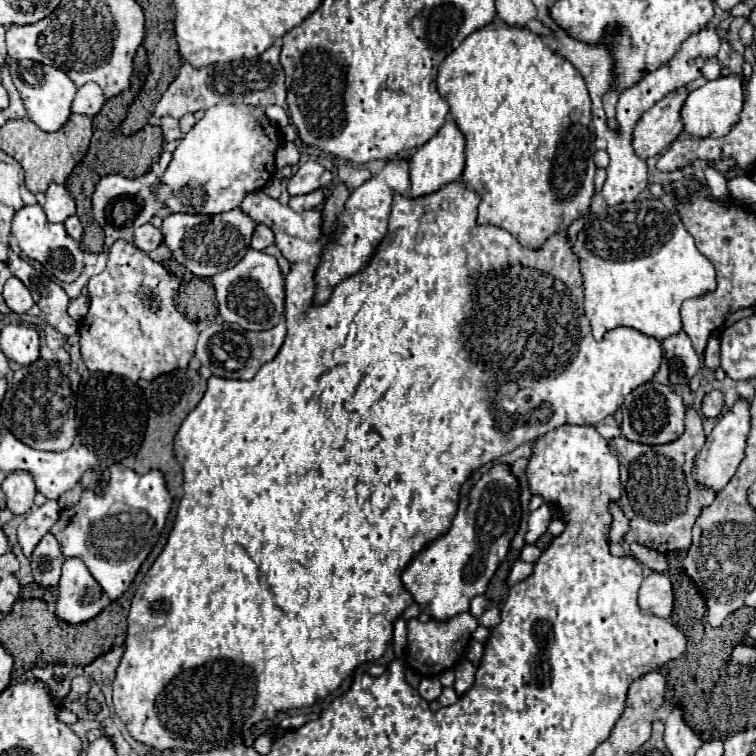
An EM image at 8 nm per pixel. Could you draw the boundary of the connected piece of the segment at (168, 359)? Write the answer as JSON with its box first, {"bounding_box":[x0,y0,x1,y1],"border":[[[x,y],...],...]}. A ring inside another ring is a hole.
{"bounding_box":[80,242,198,380],"border":[[[114,242],[108,266],[88,282],[90,310],[80,322],[80,352],[92,372],[110,372],[130,380],[154,380],[160,374],[188,368],[198,340],[196,324],[174,304],[180,278],[132,242]]]}

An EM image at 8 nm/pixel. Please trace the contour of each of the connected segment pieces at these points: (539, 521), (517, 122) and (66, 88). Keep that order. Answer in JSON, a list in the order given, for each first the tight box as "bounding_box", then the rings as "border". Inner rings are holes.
[{"bounding_box":[526,504,550,544],"border":[[[542,504],[538,510],[534,510],[528,518],[528,530],[526,530],[526,544],[536,544],[536,540],[544,534],[544,530],[550,524],[550,512],[548,512],[548,504]]]},{"bounding_box":[438,18,596,248],"border":[[[498,18],[492,20],[484,28],[470,34],[452,54],[444,58],[444,62],[438,68],[438,92],[448,102],[450,116],[454,118],[454,122],[466,136],[466,168],[462,174],[462,182],[482,196],[482,202],[478,206],[478,224],[492,224],[492,226],[504,228],[514,238],[518,238],[520,244],[528,248],[540,248],[548,236],[568,230],[568,226],[578,216],[588,214],[590,198],[594,194],[594,174],[596,174],[596,166],[592,160],[596,146],[594,146],[594,128],[592,128],[592,114],[590,114],[590,96],[586,90],[586,82],[578,74],[578,70],[566,58],[552,52],[542,36],[530,32],[528,28],[508,26],[500,22]]]},{"bounding_box":[6,58,76,132],"border":[[[8,58],[6,62],[10,66],[10,76],[14,80],[14,86],[20,92],[20,98],[22,98],[26,110],[28,110],[30,120],[44,132],[60,130],[72,114],[70,106],[72,106],[72,100],[74,100],[74,94],[76,94],[76,86],[68,78],[68,74],[64,70],[58,70],[54,66],[44,66],[44,64],[34,62],[34,60],[12,62]]]}]

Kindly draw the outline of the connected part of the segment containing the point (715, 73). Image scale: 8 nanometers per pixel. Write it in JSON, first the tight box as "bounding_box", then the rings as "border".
{"bounding_box":[702,58,720,80],"border":[[[708,58],[704,68],[702,68],[702,74],[704,78],[708,80],[716,80],[720,76],[720,64],[718,64],[718,58]]]}

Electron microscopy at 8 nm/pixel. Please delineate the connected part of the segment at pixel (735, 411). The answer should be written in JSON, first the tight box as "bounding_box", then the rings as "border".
{"bounding_box":[694,398,750,490],"border":[[[738,398],[736,404],[714,426],[712,434],[706,438],[702,452],[696,458],[694,476],[696,476],[696,482],[700,488],[722,490],[730,482],[730,478],[736,474],[736,470],[744,458],[748,434],[750,434],[750,402],[746,398]]]}

